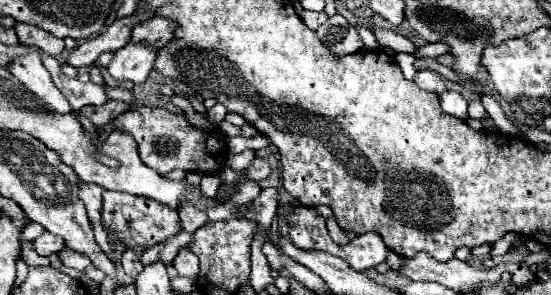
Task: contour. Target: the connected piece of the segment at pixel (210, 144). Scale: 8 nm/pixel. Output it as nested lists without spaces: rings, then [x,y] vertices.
[[[135,107],[133,111],[127,111],[115,119],[115,129],[135,137],[141,161],[157,173],[169,173],[173,169],[195,171],[201,175],[219,173],[229,155],[227,137],[219,129],[205,131],[199,125],[191,125],[183,115],[175,115],[167,109]]]

